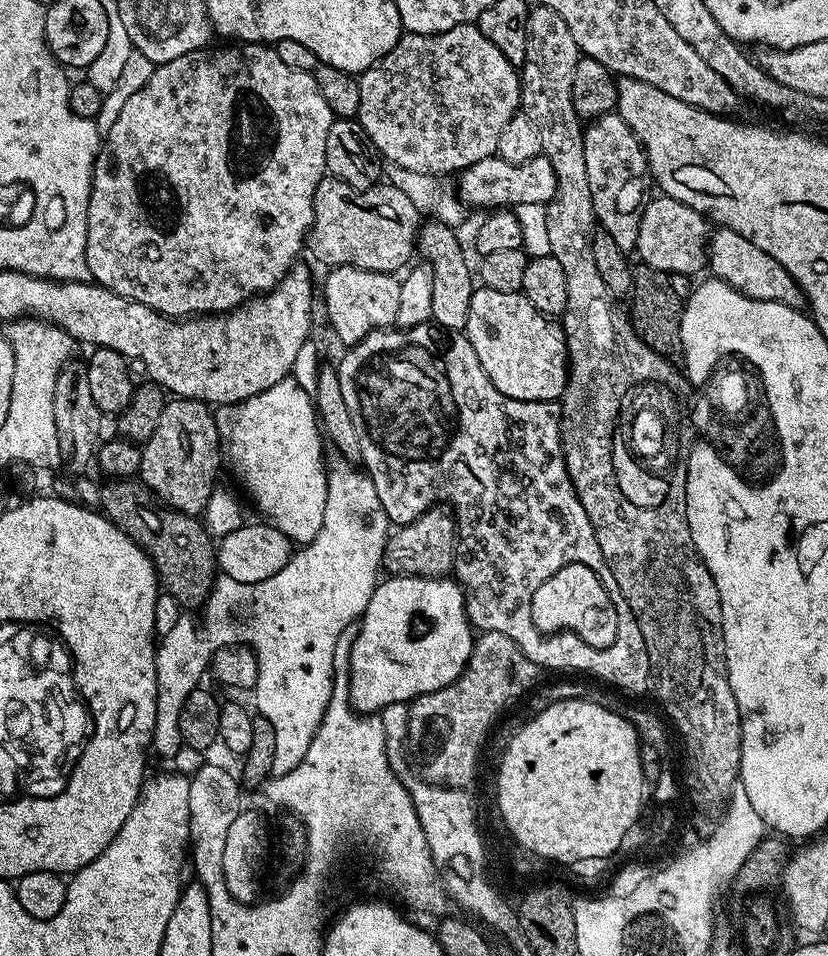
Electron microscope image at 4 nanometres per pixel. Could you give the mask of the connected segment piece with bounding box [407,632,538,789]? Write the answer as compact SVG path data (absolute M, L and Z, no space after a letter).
M480 632L460 677L450 682L450 686L422 694L408 704L407 743L416 747L423 779L446 788L467 789L476 776L476 763L496 715L520 695L531 693L537 683L536 675L534 662L506 634Z

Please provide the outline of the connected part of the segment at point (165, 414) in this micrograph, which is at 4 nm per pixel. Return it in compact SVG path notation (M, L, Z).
M169 399L162 410L162 418L158 418L154 434L150 434L140 449L138 479L165 509L199 517L217 489L216 474L220 470L220 456L222 460L222 432L216 429L216 420L211 411L213 409L203 400Z

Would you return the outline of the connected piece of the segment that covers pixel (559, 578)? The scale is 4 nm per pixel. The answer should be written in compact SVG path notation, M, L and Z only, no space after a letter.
M570 563L540 583L531 598L531 616L536 629L543 635L565 631L596 649L614 644L618 632L618 616L609 592L588 566Z

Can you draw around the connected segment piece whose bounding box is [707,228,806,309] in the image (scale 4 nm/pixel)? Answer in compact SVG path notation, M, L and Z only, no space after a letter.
M720 228L709 237L707 263L715 279L727 282L743 296L754 298L756 301L778 302L791 308L805 307L804 291L798 286L798 282L794 282L794 278L790 278L790 270L786 270L782 262L774 262L770 254L754 246L749 239L742 238L736 231Z

